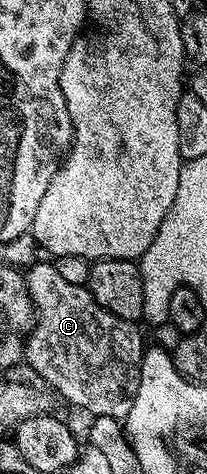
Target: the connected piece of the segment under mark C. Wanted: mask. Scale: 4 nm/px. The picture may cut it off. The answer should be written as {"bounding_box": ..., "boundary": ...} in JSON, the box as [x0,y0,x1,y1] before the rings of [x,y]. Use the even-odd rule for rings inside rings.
{"bounding_box":[24,259,146,419],"boundary":[[[48,259],[37,260],[35,265],[29,265],[26,269],[28,294],[34,310],[34,324],[24,347],[26,365],[45,381],[43,384],[49,390],[57,389],[70,404],[85,409],[88,415],[126,419],[130,415],[130,407],[134,407],[134,395],[138,395],[138,379],[146,342],[140,338],[133,322],[118,319],[118,315],[102,308],[87,285],[75,285],[62,279],[55,263],[44,260]]]}

